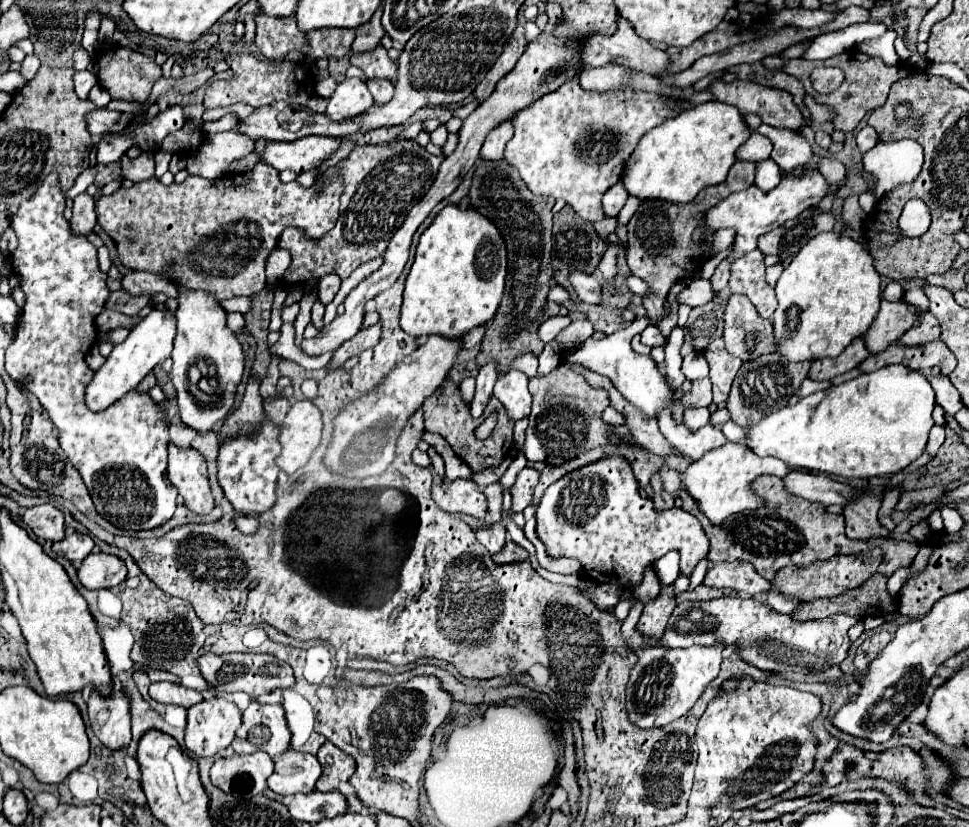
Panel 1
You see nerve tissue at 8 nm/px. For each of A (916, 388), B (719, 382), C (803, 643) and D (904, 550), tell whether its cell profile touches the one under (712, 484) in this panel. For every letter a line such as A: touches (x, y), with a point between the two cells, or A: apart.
A: touches (759, 455)
B: apart
C: apart
D: touches (735, 513)

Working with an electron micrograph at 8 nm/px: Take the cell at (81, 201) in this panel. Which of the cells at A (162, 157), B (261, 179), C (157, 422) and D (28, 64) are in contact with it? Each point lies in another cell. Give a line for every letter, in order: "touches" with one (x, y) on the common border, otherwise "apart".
A: apart
B: touches (94, 211)
C: touches (73, 233)
D: apart

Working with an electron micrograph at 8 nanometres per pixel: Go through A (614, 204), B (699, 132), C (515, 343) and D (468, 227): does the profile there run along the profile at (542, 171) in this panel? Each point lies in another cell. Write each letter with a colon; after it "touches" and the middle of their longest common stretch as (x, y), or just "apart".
A: touches (603, 195)
B: touches (644, 134)
C: touches (526, 183)
D: apart

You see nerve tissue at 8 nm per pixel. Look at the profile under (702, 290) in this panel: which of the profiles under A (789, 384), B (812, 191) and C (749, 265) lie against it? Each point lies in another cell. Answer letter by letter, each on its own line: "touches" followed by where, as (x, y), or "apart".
A: apart
B: touches (711, 286)
C: apart

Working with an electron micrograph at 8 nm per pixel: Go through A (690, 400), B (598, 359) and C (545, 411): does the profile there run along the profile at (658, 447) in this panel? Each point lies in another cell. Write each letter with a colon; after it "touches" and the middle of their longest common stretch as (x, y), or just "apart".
A: apart
B: touches (615, 388)
C: touches (590, 384)

